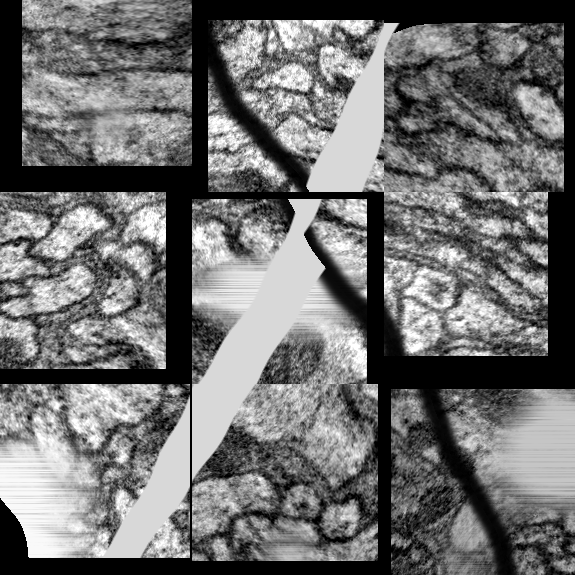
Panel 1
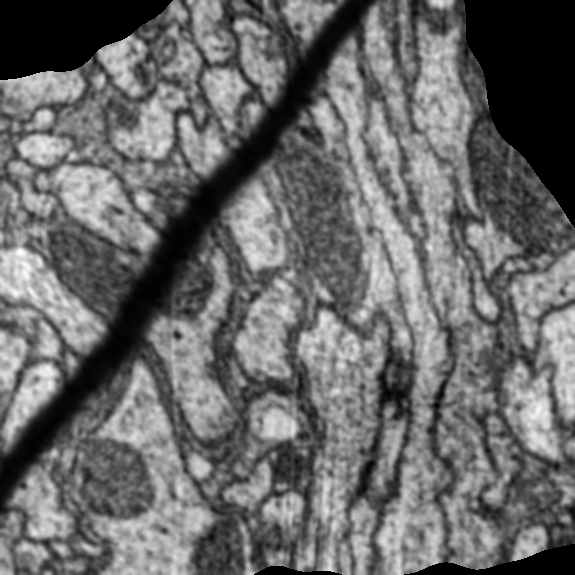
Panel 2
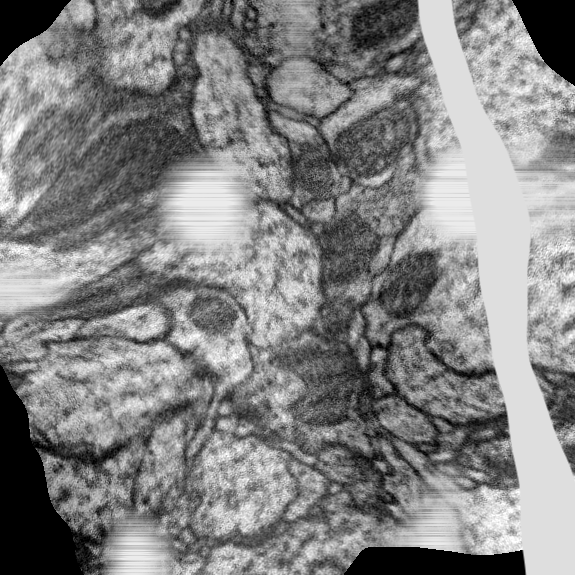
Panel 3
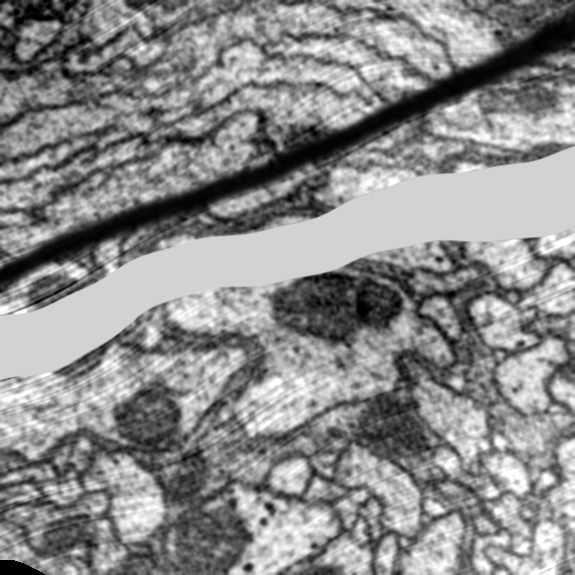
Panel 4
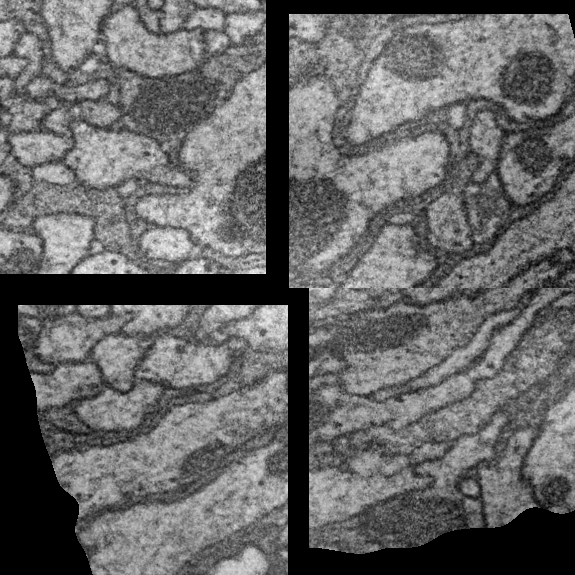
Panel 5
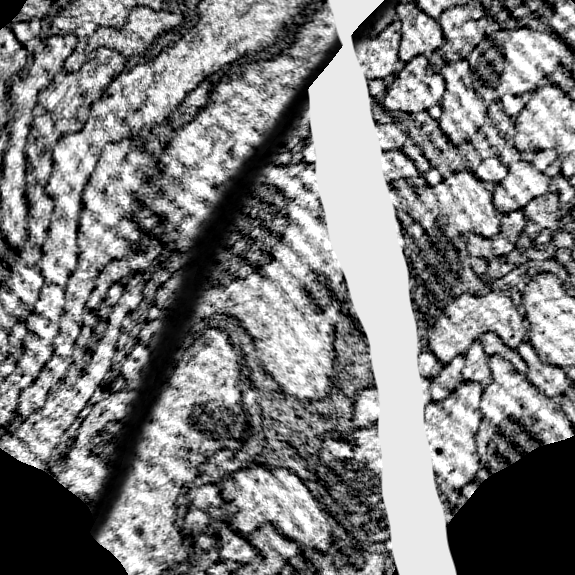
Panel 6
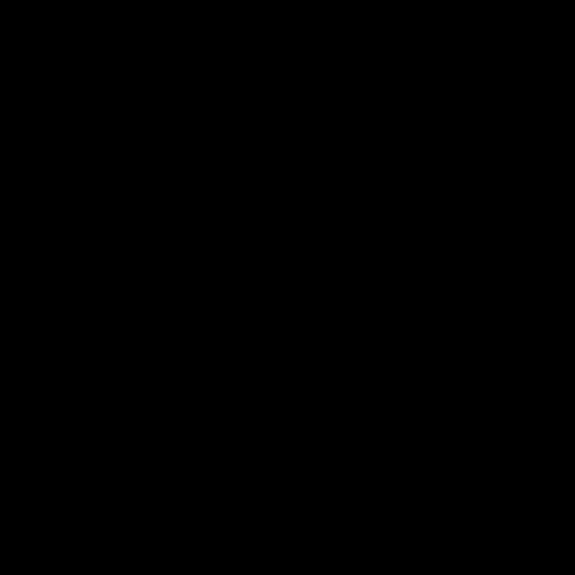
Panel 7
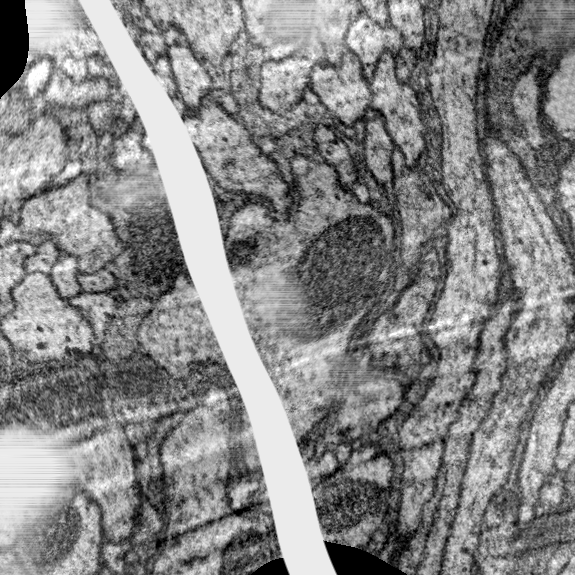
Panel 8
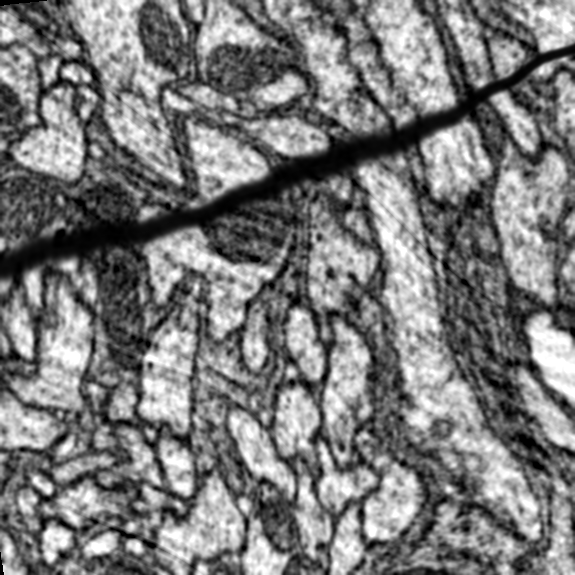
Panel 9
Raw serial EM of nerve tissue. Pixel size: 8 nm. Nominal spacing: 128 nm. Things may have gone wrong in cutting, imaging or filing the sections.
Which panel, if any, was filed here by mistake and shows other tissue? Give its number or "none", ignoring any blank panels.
3

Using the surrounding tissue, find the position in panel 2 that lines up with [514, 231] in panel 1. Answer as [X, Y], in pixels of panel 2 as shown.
[357, 513]

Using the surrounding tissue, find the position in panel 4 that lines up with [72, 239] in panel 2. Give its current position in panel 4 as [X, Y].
[426, 434]

